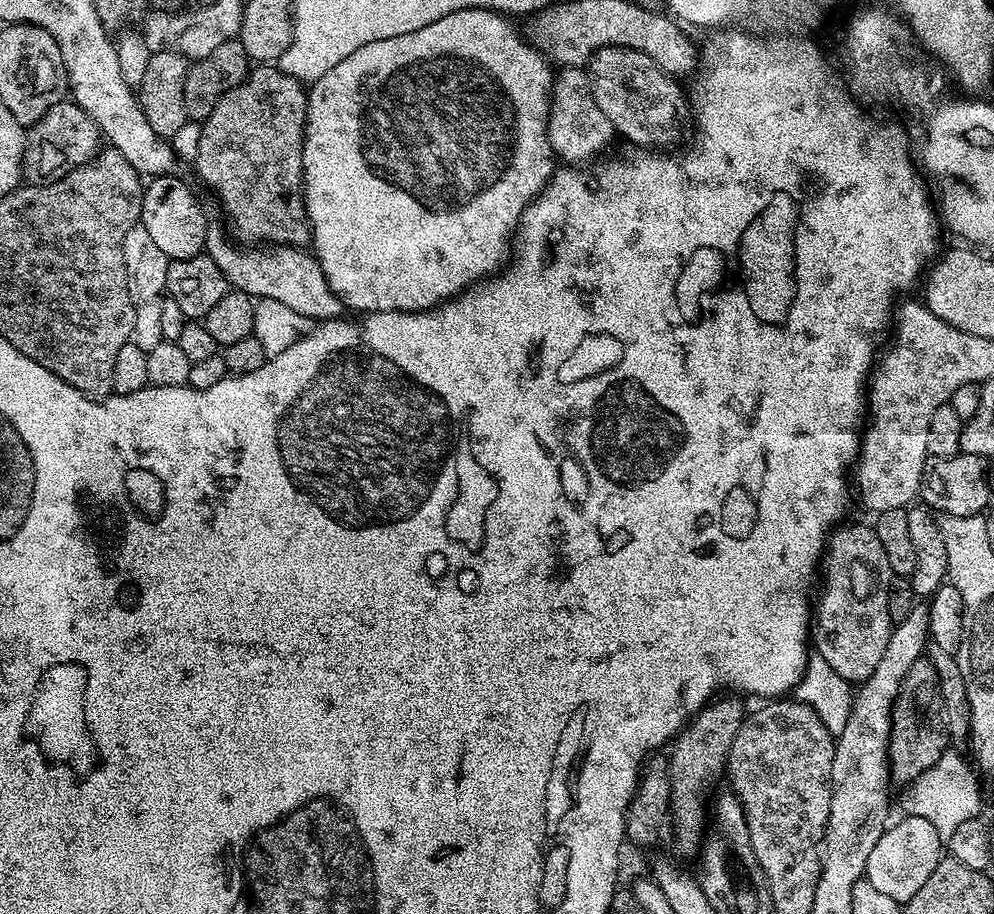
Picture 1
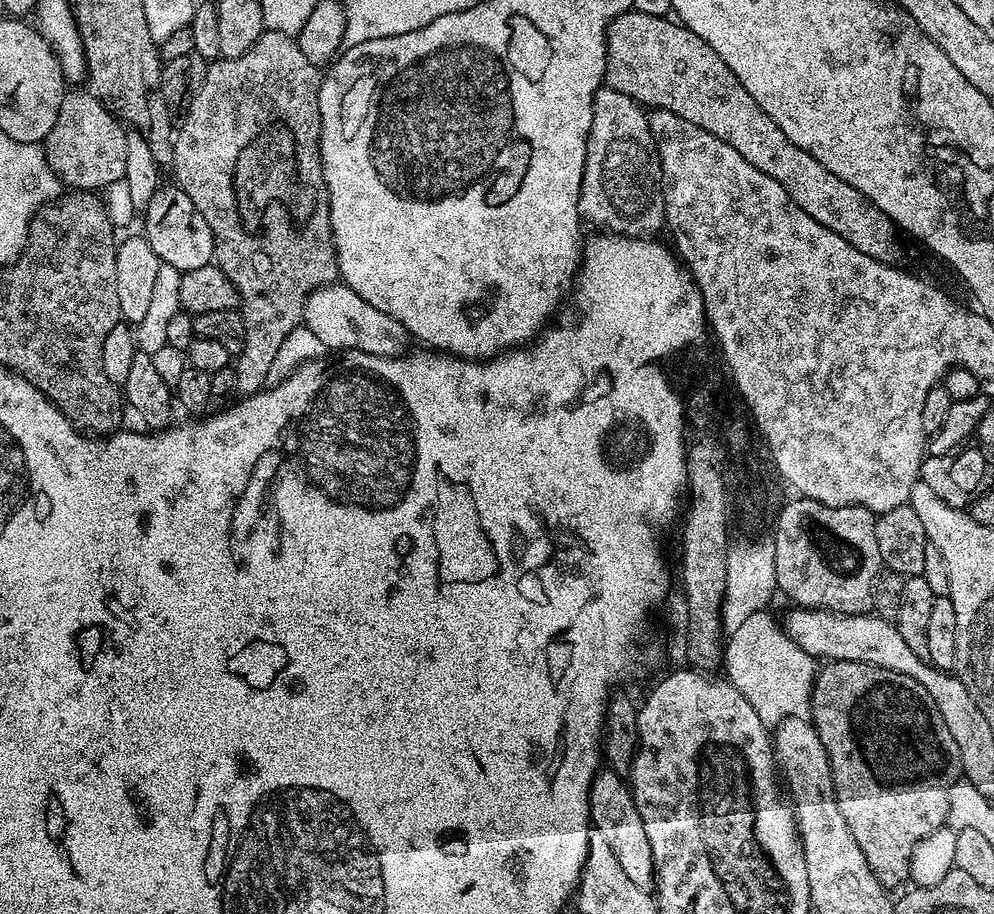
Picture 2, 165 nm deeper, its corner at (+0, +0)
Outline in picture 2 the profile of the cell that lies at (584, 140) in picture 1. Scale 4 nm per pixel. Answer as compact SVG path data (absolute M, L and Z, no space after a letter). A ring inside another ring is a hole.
M601 86L592 98L592 121L589 124L587 152L584 158L584 177L580 186L580 215L587 223L589 220L596 227L593 229L603 230L605 233L614 236L631 236L633 238L651 237L653 234L656 234L659 228L663 229L666 224L664 218L664 182L660 179L660 160L656 156L656 147L650 134L647 115L641 108L641 105L637 104L635 100L607 86Z

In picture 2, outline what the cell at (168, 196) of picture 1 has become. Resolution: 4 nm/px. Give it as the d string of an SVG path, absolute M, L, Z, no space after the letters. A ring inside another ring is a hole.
M178 186L172 188L157 187L154 198L142 210L144 229L142 235L150 242L150 250L158 254L161 264L174 266L180 273L198 270L198 266L213 263L214 234L210 226L206 226L206 218L198 214L198 206L190 202L190 197Z

